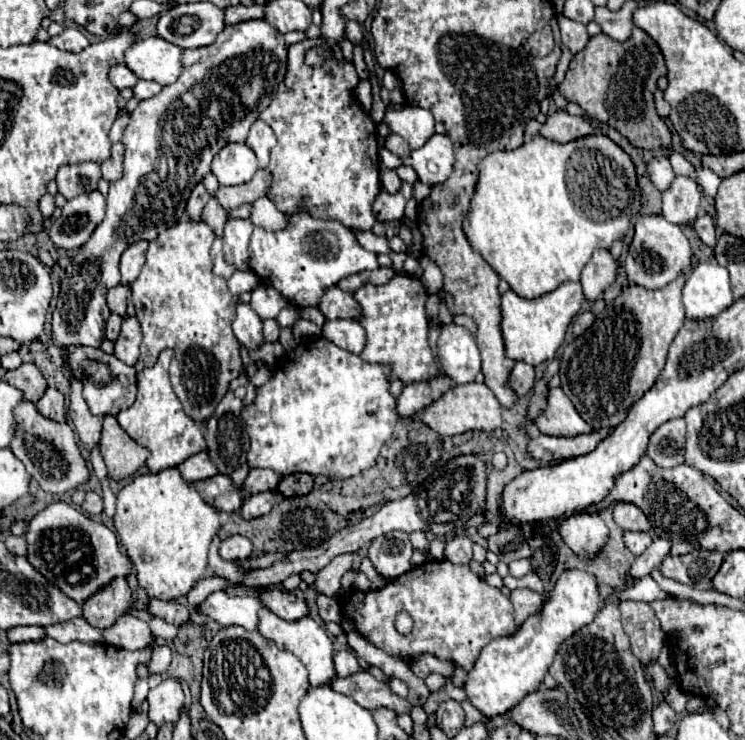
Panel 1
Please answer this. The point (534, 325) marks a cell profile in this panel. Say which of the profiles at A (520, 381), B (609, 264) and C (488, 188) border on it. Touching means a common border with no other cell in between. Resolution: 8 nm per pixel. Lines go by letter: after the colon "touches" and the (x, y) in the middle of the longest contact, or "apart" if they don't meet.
A: touches (525, 361)
B: touches (582, 290)
C: touches (543, 293)

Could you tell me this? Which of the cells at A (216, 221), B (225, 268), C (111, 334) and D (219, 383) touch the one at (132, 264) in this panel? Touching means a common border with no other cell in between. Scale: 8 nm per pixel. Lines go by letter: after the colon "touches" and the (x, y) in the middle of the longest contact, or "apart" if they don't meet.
A: apart
B: apart
C: apart
D: touches (143, 265)

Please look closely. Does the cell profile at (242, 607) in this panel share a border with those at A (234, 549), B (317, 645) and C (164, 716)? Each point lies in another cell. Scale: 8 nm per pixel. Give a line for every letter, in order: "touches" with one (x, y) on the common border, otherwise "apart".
A: apart
B: touches (259, 617)
C: apart

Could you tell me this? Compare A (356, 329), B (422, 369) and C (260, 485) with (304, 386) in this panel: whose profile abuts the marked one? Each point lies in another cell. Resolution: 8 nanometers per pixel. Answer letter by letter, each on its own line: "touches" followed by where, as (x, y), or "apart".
A: touches (340, 346)
B: touches (378, 363)
C: touches (269, 468)

